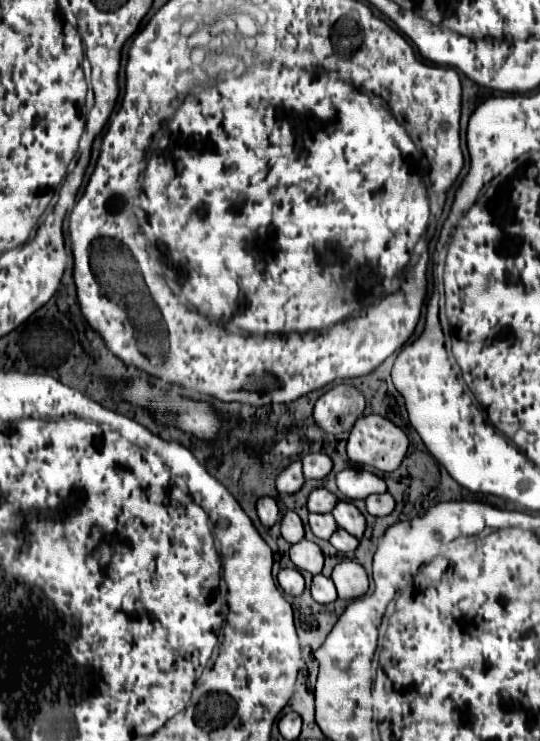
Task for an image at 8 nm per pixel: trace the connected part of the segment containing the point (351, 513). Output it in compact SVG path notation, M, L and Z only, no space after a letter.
M339 502L335 506L335 510L333 510L333 516L335 516L339 528L347 530L355 538L363 536L365 528L367 528L367 520L365 520L365 516L359 512L359 508L353 502Z

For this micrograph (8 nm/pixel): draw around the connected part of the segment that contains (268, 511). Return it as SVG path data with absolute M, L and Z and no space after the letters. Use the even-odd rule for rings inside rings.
M269 496L261 498L261 500L257 502L257 514L259 514L259 518L261 518L261 524L263 524L265 528L271 528L271 526L279 520L277 500L275 500L275 498L269 498Z

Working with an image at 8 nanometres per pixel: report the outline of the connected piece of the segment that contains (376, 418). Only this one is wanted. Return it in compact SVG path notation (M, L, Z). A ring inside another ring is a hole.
M379 414L361 416L355 422L355 426L349 434L349 442L347 442L347 454L349 454L351 462L367 464L367 466L373 466L381 472L397 470L407 454L407 448L409 448L409 440L405 436L405 432L397 424L393 424L389 418L379 416Z

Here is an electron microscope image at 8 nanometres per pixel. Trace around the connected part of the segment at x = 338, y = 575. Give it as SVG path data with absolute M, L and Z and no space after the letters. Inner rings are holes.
M343 560L341 564L337 564L333 568L331 578L333 578L335 586L337 586L339 598L343 598L343 600L359 598L369 588L365 568L361 564L357 564L357 562L353 562L353 560Z

